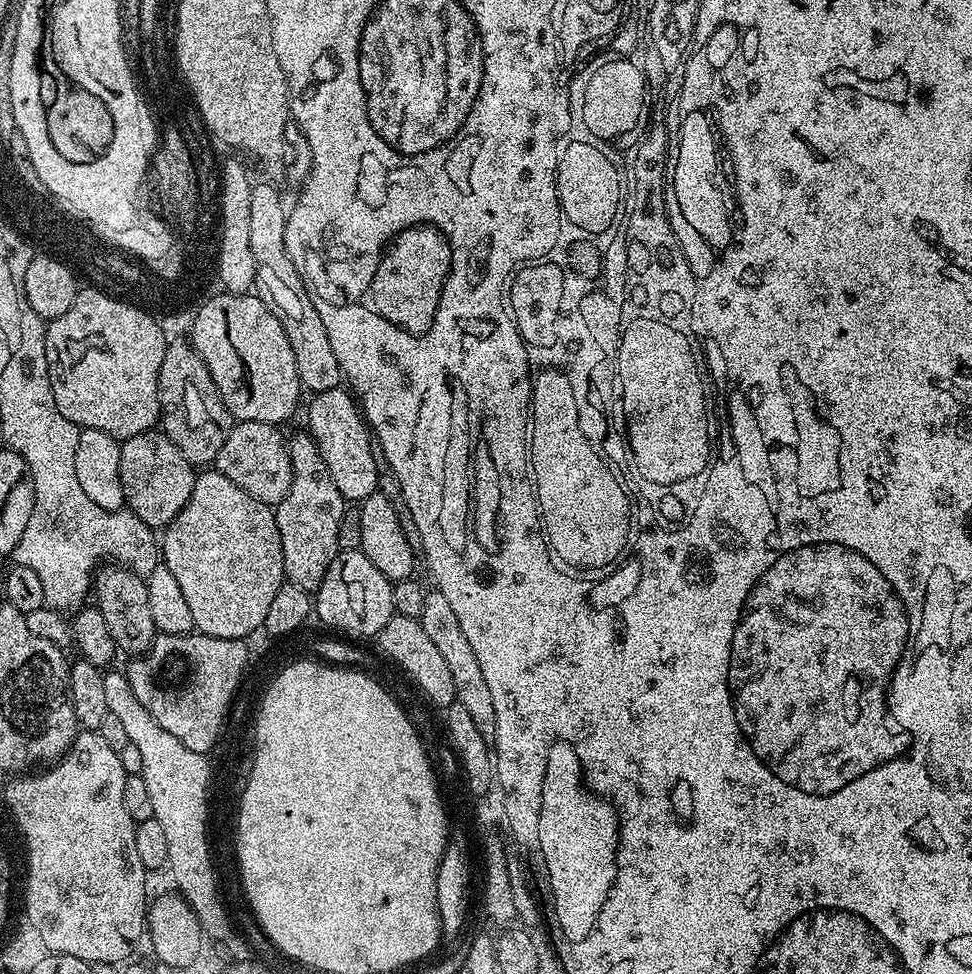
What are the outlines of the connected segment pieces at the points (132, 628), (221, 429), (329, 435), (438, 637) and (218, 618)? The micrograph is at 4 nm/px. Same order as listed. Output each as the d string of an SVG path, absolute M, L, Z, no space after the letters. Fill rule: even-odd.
M108 562L95 573L94 576L94 604L99 608L102 618L106 618L106 627L110 629L110 638L114 638L117 649L124 652L128 658L135 658L147 654L158 635L154 626L154 617L150 614L150 601L146 595L146 579L125 568L123 564Z
M175 343L175 347L168 352L168 356L162 358L162 370L158 374L158 382L160 383L159 423L162 425L164 435L170 437L174 446L178 446L178 450L182 450L189 464L193 466L211 465L216 459L218 450L222 450L222 442L226 442L226 438L232 433L234 421L210 378L210 370L206 370L206 362L202 362L198 354L188 352L188 349L181 347L181 344Z
M343 387L317 392L311 399L306 432L318 446L318 454L322 454L322 462L326 462L330 478L334 478L334 486L338 486L345 501L362 502L370 498L379 486L378 471L370 451L374 440L359 403L354 399L353 393Z
M425 591L419 622L422 630L426 630L426 635L434 641L434 647L441 652L442 659L446 661L446 667L450 669L450 675L454 677L456 703L461 704L470 713L470 718L474 718L474 726L478 726L482 738L489 742L495 741L494 701L486 678L482 674L482 666L478 662L477 656L474 655L474 649L471 648L470 641L466 639L466 634L458 622L458 617L454 614L453 608L450 607L450 602L441 592Z
M204 470L197 475L186 506L163 529L162 563L178 578L178 586L194 614L195 631L214 638L244 640L255 628L263 629L274 594L286 582L275 511L258 502L258 498L250 498L242 486L234 486L226 474L215 470Z

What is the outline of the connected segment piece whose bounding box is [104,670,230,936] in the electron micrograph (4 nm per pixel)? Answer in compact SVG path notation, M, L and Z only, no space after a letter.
M123 671L104 672L106 682L106 706L110 714L115 714L126 729L128 742L138 746L139 753L142 754L142 770L139 776L146 782L150 789L150 803L154 805L152 819L159 822L164 827L166 838L170 842L170 858L168 859L167 871L172 872L172 880L177 884L179 893L184 897L189 906L196 912L197 920L203 928L203 933L217 933L225 936L230 926L225 925L224 911L221 911L220 901L216 898L215 885L213 884L212 868L208 863L208 852L204 840L204 796L213 785L213 765L209 757L202 752L190 750L190 746L182 746L174 734L167 730L162 730L158 722L154 722L154 714L138 702L138 697L134 695L134 690L130 690L130 682Z

